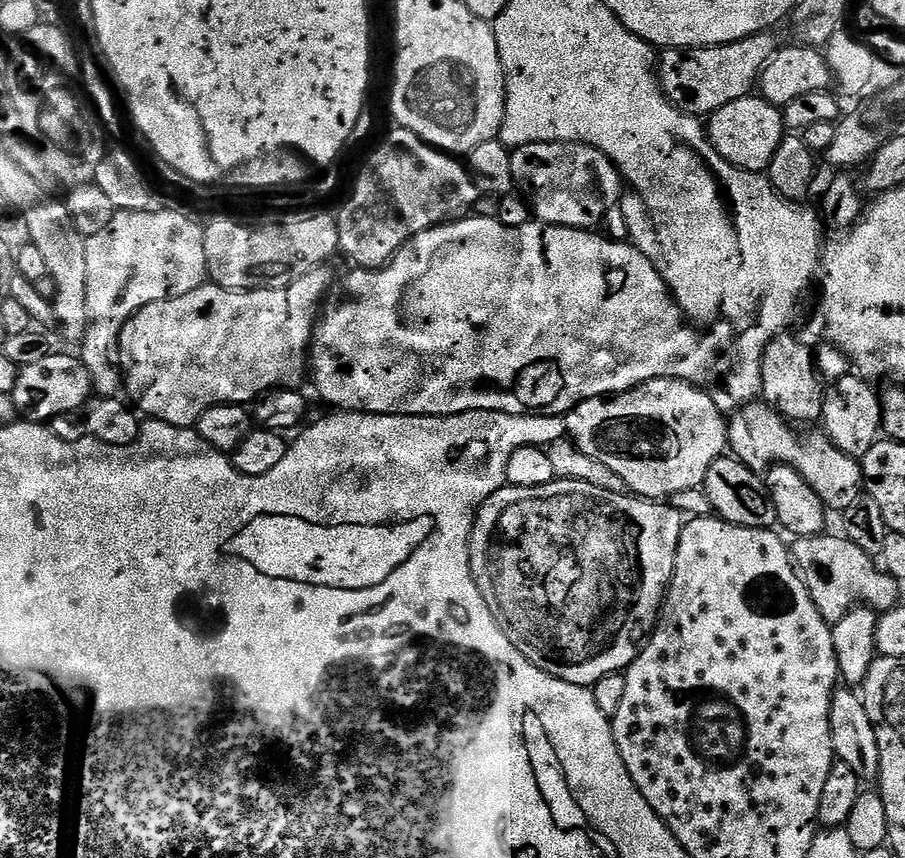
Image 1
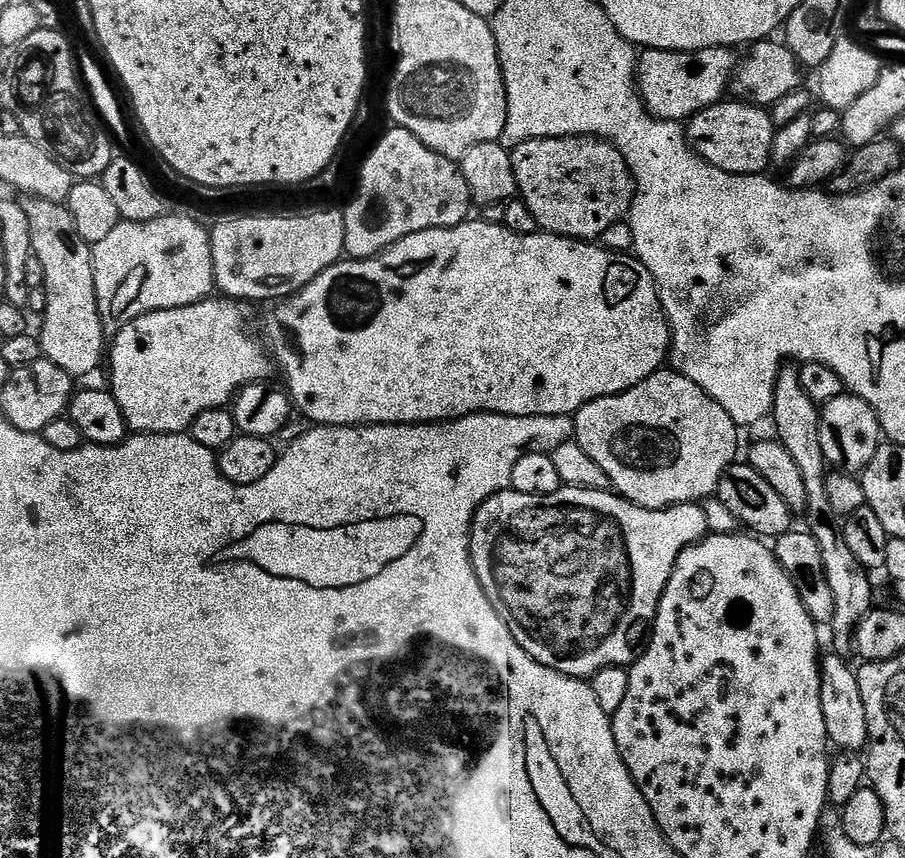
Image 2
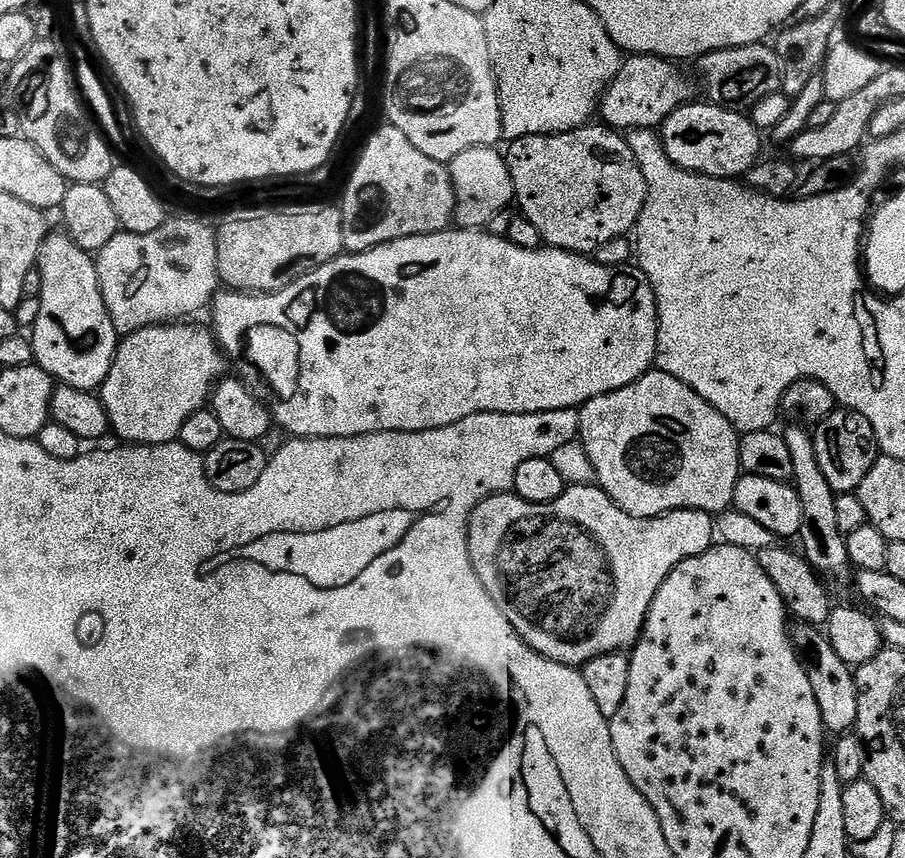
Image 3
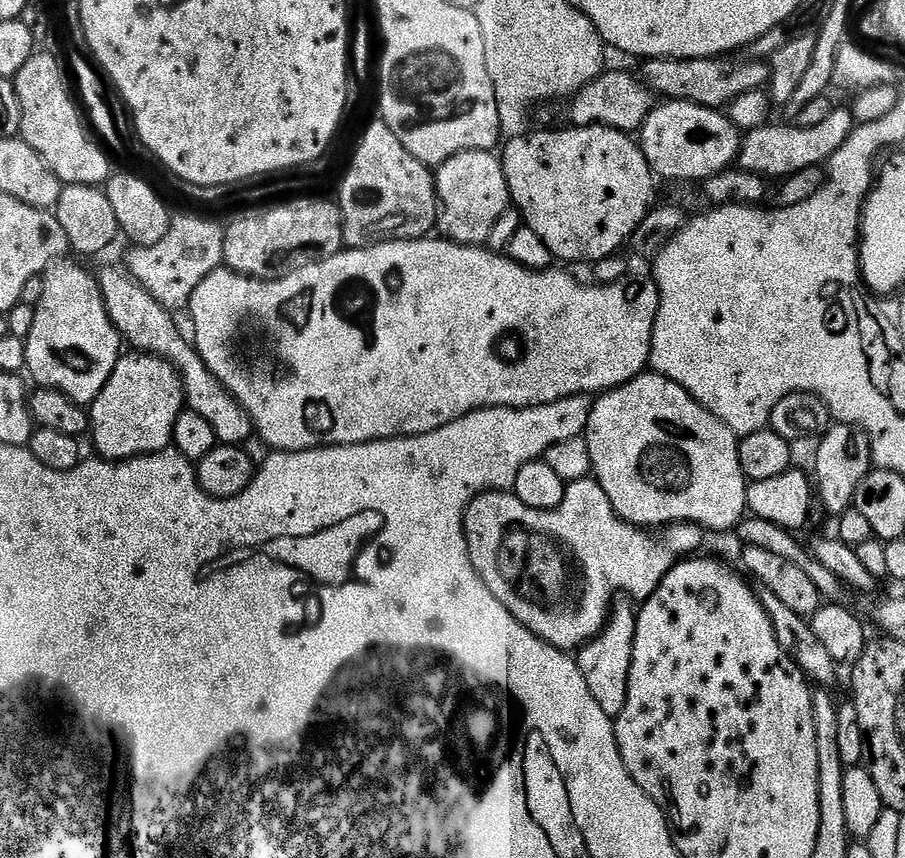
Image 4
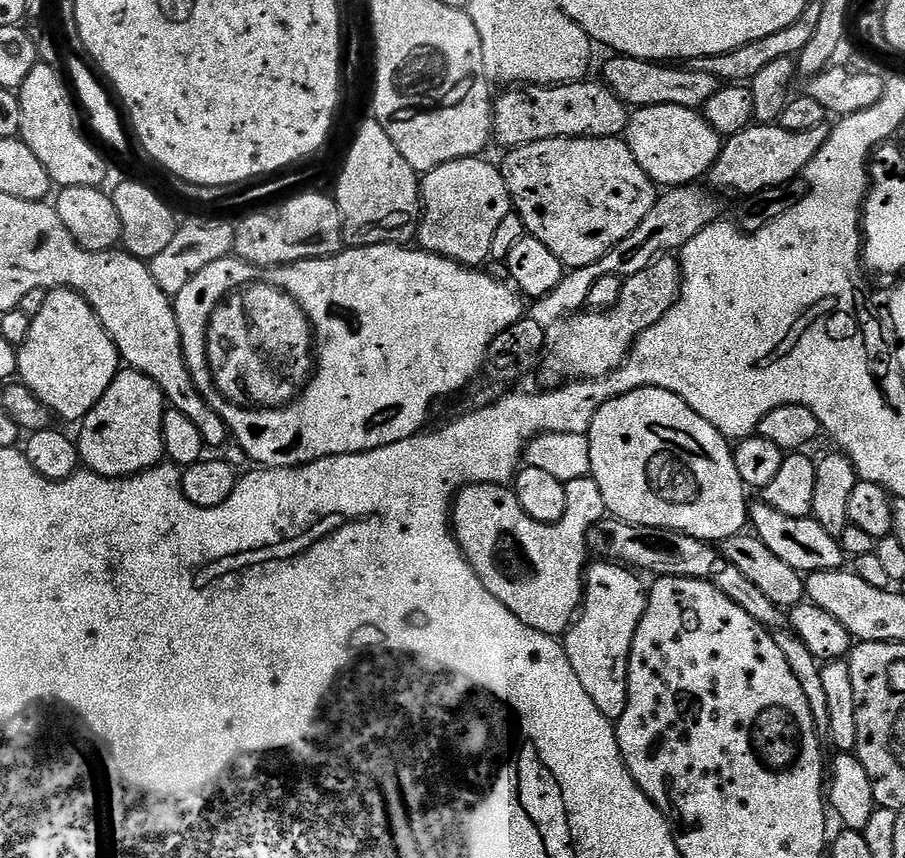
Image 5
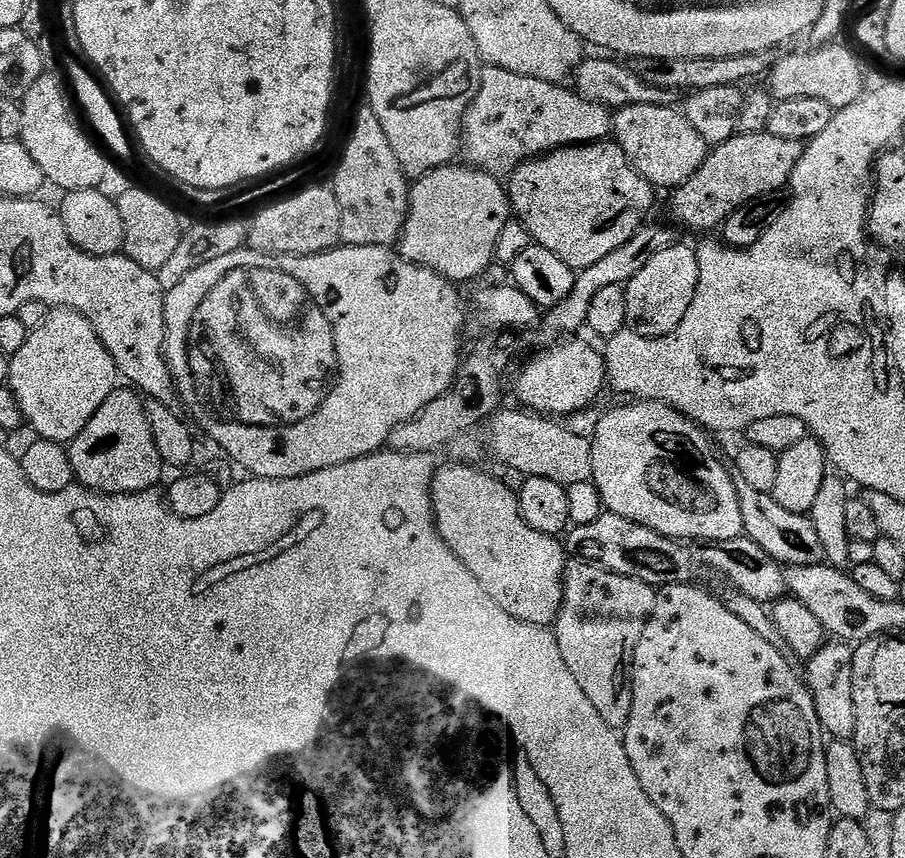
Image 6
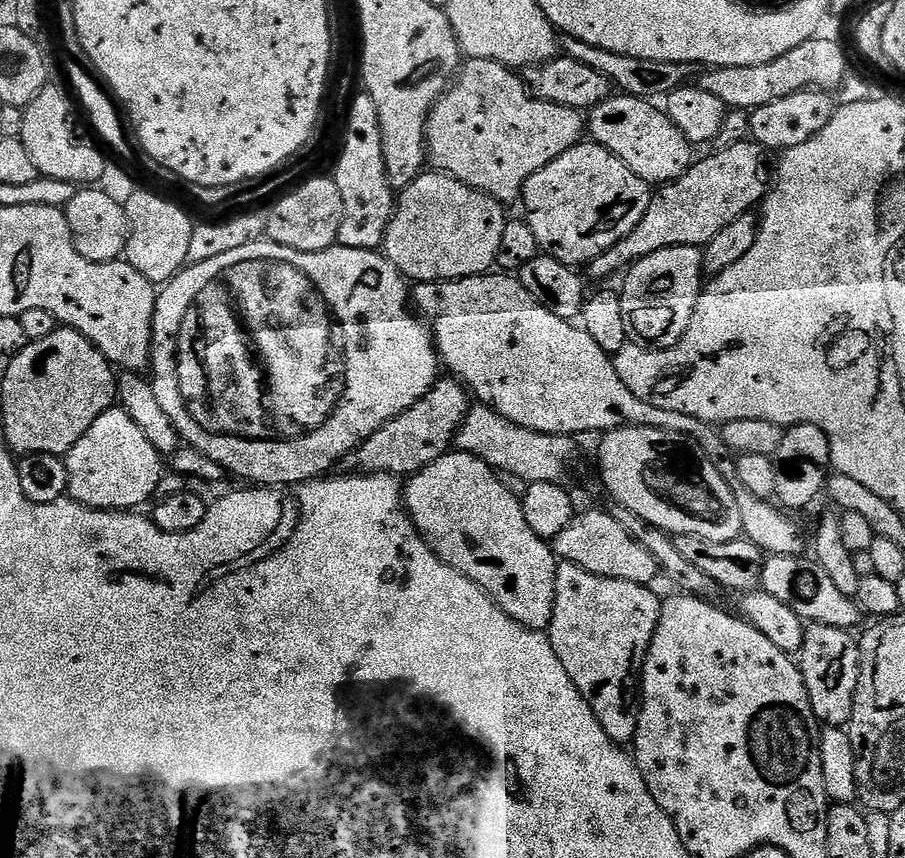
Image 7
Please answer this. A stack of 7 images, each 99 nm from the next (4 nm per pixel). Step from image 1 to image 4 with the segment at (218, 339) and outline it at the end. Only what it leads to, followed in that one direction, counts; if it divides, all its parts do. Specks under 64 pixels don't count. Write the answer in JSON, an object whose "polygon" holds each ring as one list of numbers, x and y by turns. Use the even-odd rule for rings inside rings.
{"polygon":[[135,350,121,355,120,361,114,366,106,386,98,394,98,398,90,405,90,437,96,447,95,455,105,460,129,460,135,456,146,454,160,454,164,447,172,444,174,434,174,422,185,411,184,383,180,381,180,374,175,364,171,364,162,356,154,356,147,352]]}

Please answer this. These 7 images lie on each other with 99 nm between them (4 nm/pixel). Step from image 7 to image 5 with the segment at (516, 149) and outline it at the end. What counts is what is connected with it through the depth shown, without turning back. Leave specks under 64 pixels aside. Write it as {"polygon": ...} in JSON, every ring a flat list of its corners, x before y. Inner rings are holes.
{"polygon":[[585,78,574,84,525,84,523,86,508,86,504,92,495,97,492,105,492,134,495,143,501,144,501,149,507,150,526,146,530,142,542,142,550,138,574,138,575,136,593,136,606,138,623,137,628,128,630,109,603,82,595,84,592,78]]}

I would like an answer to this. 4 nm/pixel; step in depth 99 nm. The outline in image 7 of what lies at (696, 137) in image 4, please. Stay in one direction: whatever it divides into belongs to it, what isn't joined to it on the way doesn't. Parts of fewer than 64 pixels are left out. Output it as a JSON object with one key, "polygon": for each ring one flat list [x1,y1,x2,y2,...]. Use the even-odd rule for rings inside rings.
{"polygon":[[613,94,609,96,606,102,602,102,587,113,586,132,595,143,601,144,606,150,610,150,610,154,622,158,622,162,626,162,626,166,630,166,630,170,634,170,634,174,638,174,638,178,642,178,649,186,659,186,679,180,681,174,692,167,694,146,685,138,682,130,678,130,678,126,674,126,674,122,670,122,668,113,661,110,657,105,656,109,652,104,655,103,648,98]]}

